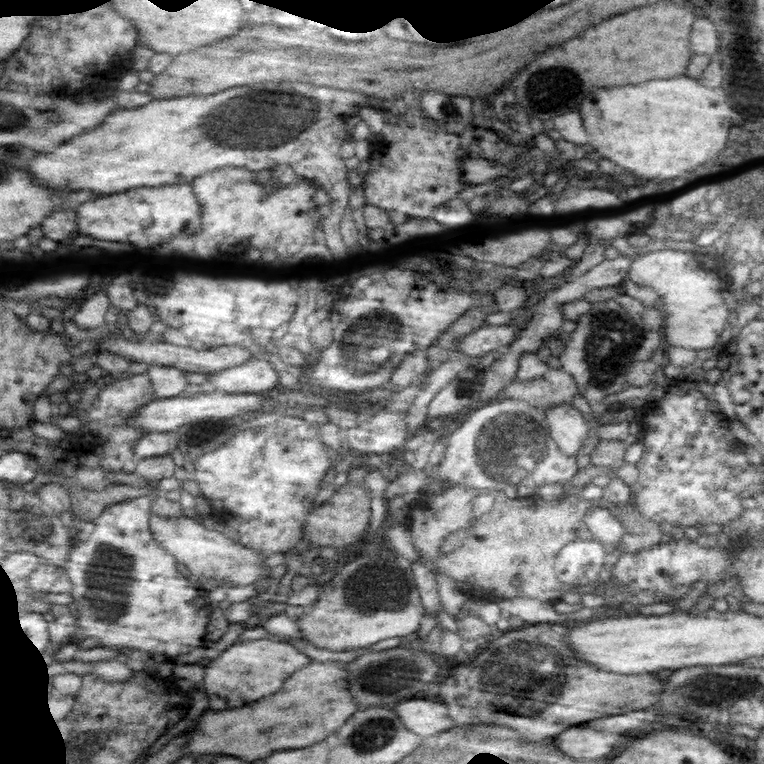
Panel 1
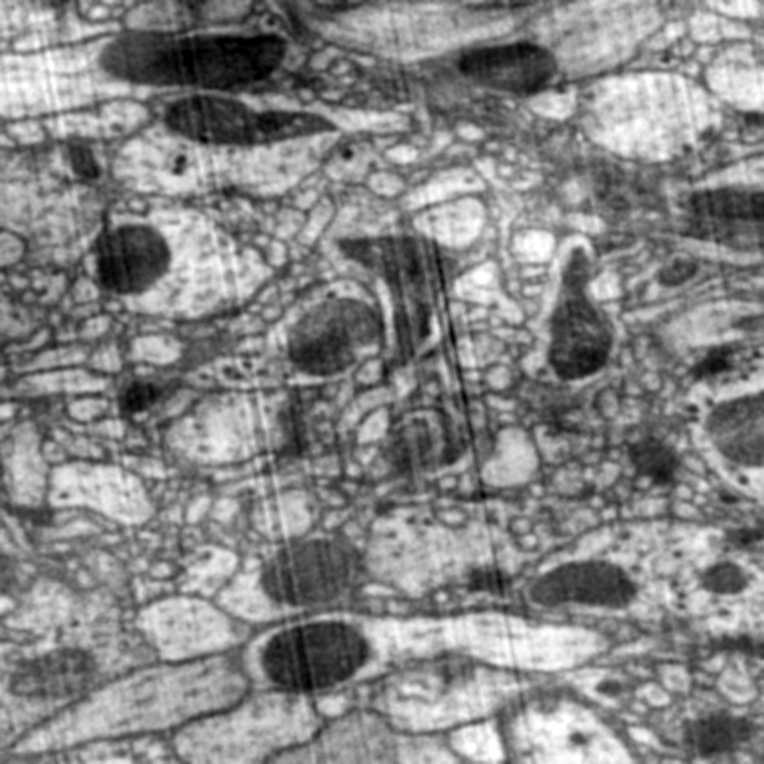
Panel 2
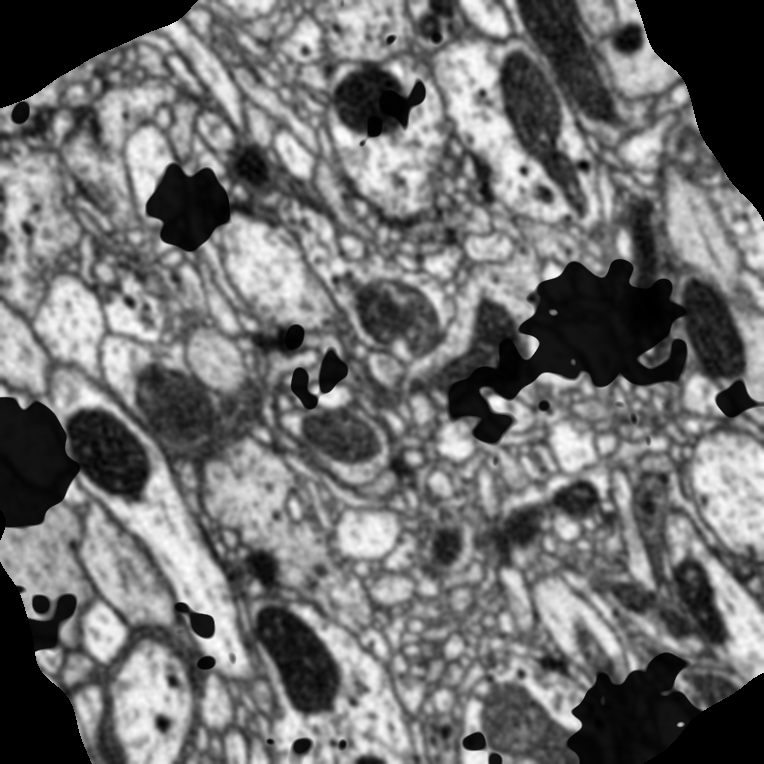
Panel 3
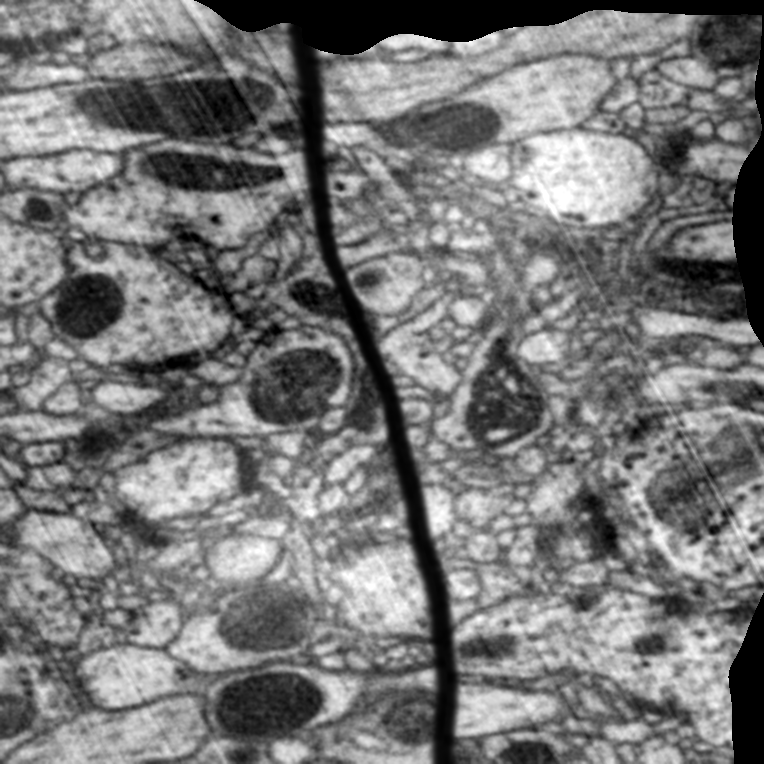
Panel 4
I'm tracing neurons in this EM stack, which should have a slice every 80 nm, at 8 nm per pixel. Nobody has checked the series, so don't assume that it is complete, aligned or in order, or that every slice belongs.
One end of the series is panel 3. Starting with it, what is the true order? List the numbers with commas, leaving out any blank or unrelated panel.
3, 2, 4, 1

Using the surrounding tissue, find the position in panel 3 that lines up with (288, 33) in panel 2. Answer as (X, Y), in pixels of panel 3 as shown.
(644, 133)

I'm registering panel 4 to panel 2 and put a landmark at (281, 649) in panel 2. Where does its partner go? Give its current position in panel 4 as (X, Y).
(230, 699)

